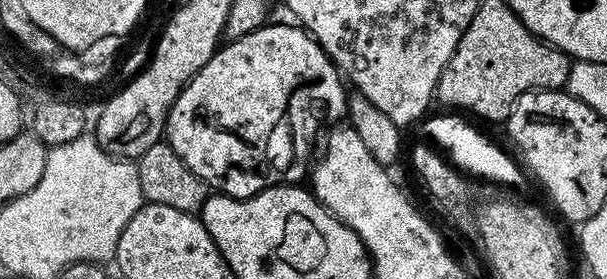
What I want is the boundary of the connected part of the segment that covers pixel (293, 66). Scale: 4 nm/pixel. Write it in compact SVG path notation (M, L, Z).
M268 22L262 28L253 30L236 40L224 43L211 55L209 62L205 62L205 66L201 66L201 70L197 70L196 76L191 77L189 83L181 90L181 94L175 99L173 106L169 110L165 129L166 143L170 144L171 149L179 155L181 162L185 162L189 166L189 170L193 170L193 174L200 176L216 193L231 196L235 200L248 200L249 197L265 191L266 188L298 185L302 181L299 179L303 175L303 179L308 175L309 165L313 160L311 151L315 148L315 139L318 138L319 131L326 124L331 124L330 126L338 125L347 116L349 92L341 79L339 69L331 63L323 47L311 37L306 28L296 26L294 23L291 24Z

